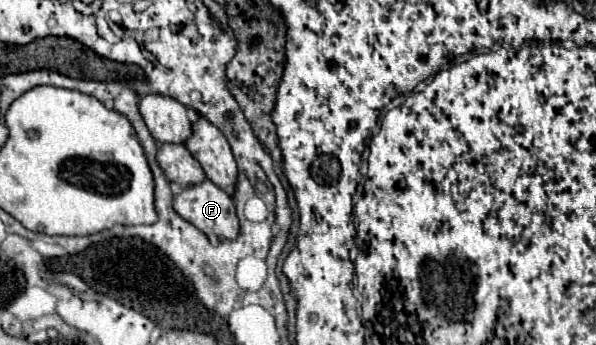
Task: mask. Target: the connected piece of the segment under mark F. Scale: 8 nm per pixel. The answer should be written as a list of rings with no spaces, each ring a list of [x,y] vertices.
[[[204,180],[202,184],[196,184],[196,186],[188,186],[180,194],[176,194],[174,196],[174,210],[184,220],[194,224],[200,232],[204,232],[206,236],[214,234],[218,238],[234,240],[240,234],[240,222],[238,222],[238,216],[236,216],[234,200],[222,188],[212,184],[210,180]]]

